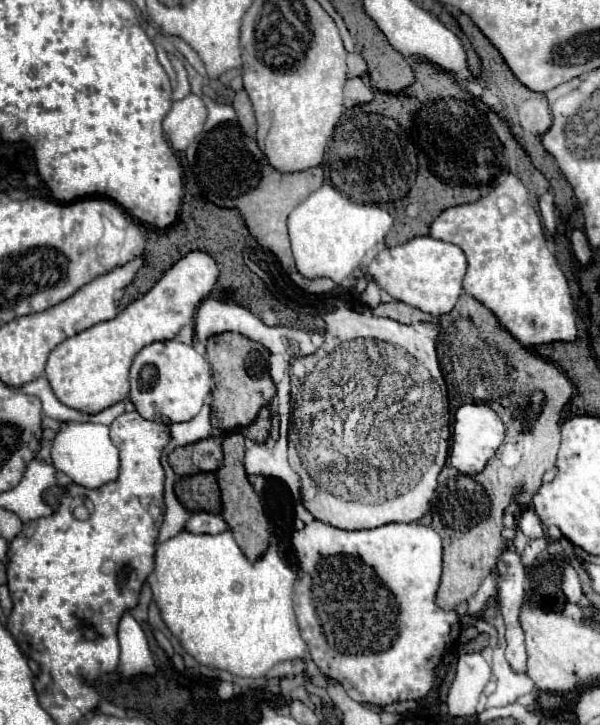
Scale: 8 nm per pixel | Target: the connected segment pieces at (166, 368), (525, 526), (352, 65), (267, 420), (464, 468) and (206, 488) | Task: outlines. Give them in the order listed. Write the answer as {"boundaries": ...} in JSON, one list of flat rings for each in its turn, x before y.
{"boundaries":[[[157,341,143,347,131,365,131,401,137,413,149,421,181,423,191,421,203,407,211,393,211,367,193,345,171,341]],[[529,507,529,509,523,509,519,519,517,519,517,527,527,535,527,537,543,537,545,535,545,529,539,521,539,517,535,515,535,511]],[[349,53,347,55,347,77,363,77,367,73,367,63,359,53]],[[263,407,257,419,249,427,245,427,245,435,255,443,265,443,269,429,271,429,271,413,269,413,269,407]],[[463,405,455,413,451,465,461,473,479,473,485,467,487,459,495,455,503,439,505,439,503,421,493,409,489,409,489,405]],[[195,473,180,478,179,483,175,485,175,495,189,513,221,511,221,497,215,473]]]}

